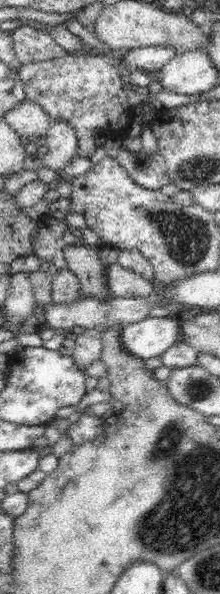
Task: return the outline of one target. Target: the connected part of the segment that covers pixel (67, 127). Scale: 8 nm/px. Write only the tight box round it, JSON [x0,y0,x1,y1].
[42,119,78,173]

